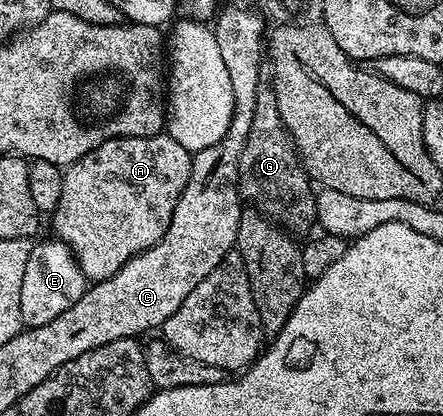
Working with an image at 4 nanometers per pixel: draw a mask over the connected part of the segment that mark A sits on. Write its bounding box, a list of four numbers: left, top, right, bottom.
[51,134,192,281]

